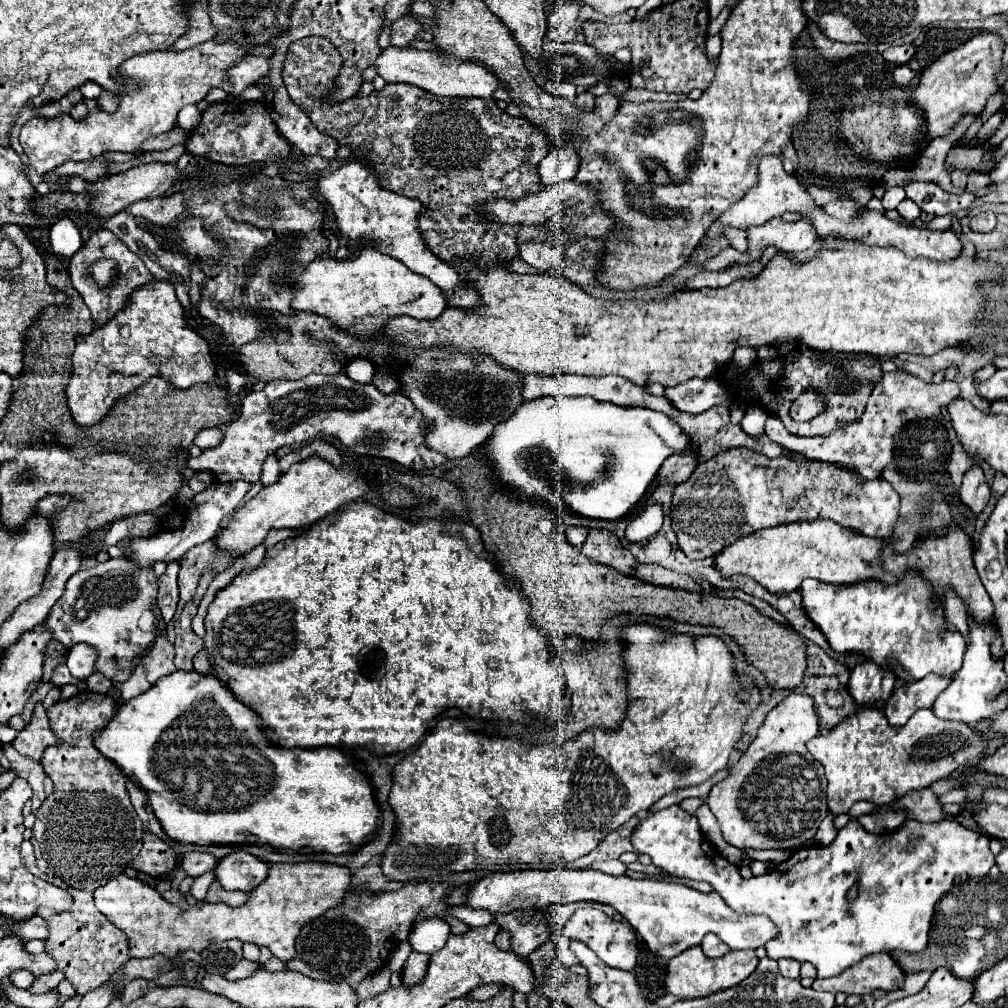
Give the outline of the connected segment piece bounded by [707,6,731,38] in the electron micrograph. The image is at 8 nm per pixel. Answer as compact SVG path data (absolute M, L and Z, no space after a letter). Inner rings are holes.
M725 7L722 12L719 14L718 18L716 20L710 20L710 24L708 25L708 37L715 35L718 33L721 29L721 27L725 24L727 19L729 18L731 13L730 7Z

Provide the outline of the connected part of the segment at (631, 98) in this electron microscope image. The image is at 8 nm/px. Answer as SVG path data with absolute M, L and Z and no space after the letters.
M630 89L625 94L620 97L620 100L632 102L632 103L642 103L647 101L671 101L678 102L687 98L685 94L674 94L674 93L663 93L663 92L653 92L644 89Z

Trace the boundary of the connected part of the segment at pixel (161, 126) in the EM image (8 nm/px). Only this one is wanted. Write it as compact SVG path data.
M202 42L190 50L166 50L166 52L146 52L146 54L134 54L132 58L128 58L126 62L122 62L122 66L118 68L118 74L122 80L132 78L136 82L134 90L124 90L118 92L118 110L116 112L106 112L100 106L96 106L94 110L88 112L86 118L82 120L74 120L70 114L58 114L54 118L32 118L22 126L20 132L20 144L24 148L24 154L28 156L28 164L30 168L34 168L38 174L50 172L56 166L64 164L64 162L90 162L100 158L106 152L136 152L148 138L152 136L160 136L164 132L168 132L170 128L174 128L176 124L176 114L180 112L180 108L184 108L186 104L198 104L210 88L222 88L226 92L230 92L230 86L226 82L226 72L228 68L236 62L244 58L244 50L240 46L240 42Z

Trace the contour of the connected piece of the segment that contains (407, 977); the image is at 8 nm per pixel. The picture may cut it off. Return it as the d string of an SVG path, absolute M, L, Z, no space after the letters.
M412 952L404 964L404 974L402 974L402 982L406 984L414 984L414 982L420 982L426 966L428 966L428 960L430 956L428 954L422 954L422 952Z

